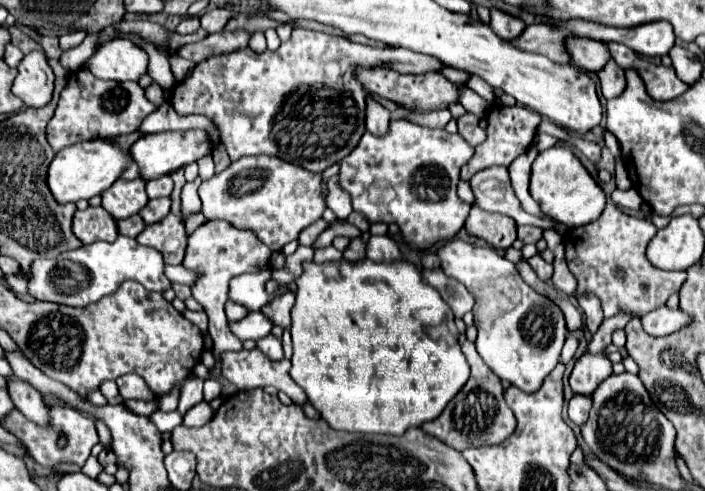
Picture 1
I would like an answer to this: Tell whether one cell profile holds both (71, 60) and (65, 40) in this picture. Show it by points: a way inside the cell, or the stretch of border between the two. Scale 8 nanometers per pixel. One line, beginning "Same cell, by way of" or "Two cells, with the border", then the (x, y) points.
Two cells, with the border (63, 53), (68, 52), (73, 48), (76, 48), (81, 42), (83, 42), (83, 40), (88, 35)

